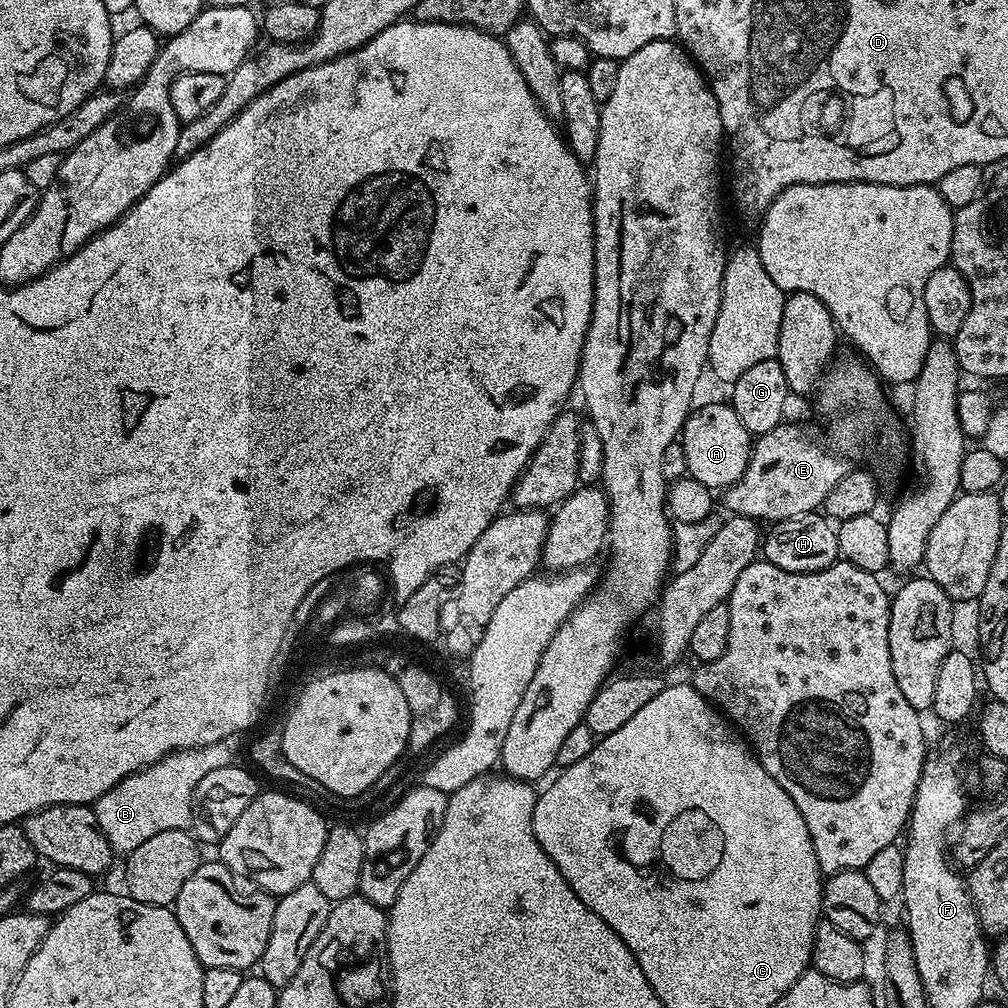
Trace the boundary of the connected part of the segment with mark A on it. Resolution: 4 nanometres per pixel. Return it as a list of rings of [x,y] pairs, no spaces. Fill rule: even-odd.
[[[731,403],[708,404],[705,408],[699,408],[685,420],[678,442],[686,450],[688,475],[702,482],[702,486],[723,490],[742,478],[750,462],[754,440],[746,426],[742,426],[742,418],[738,418]]]

